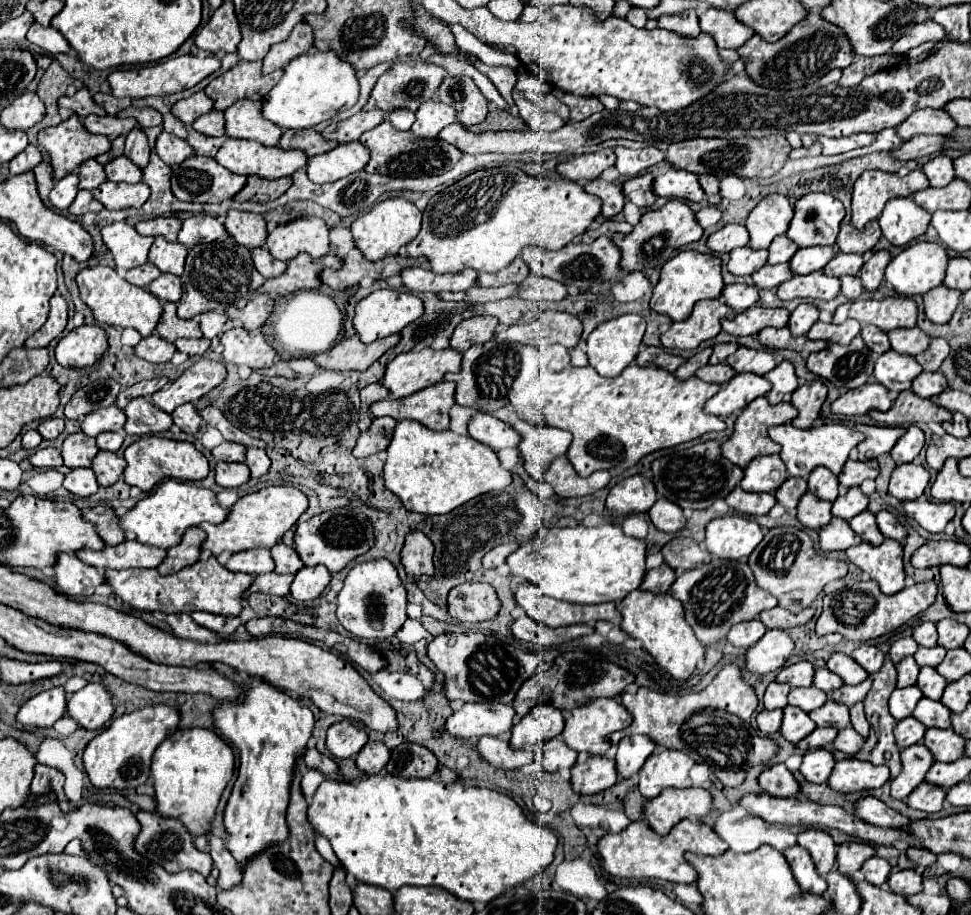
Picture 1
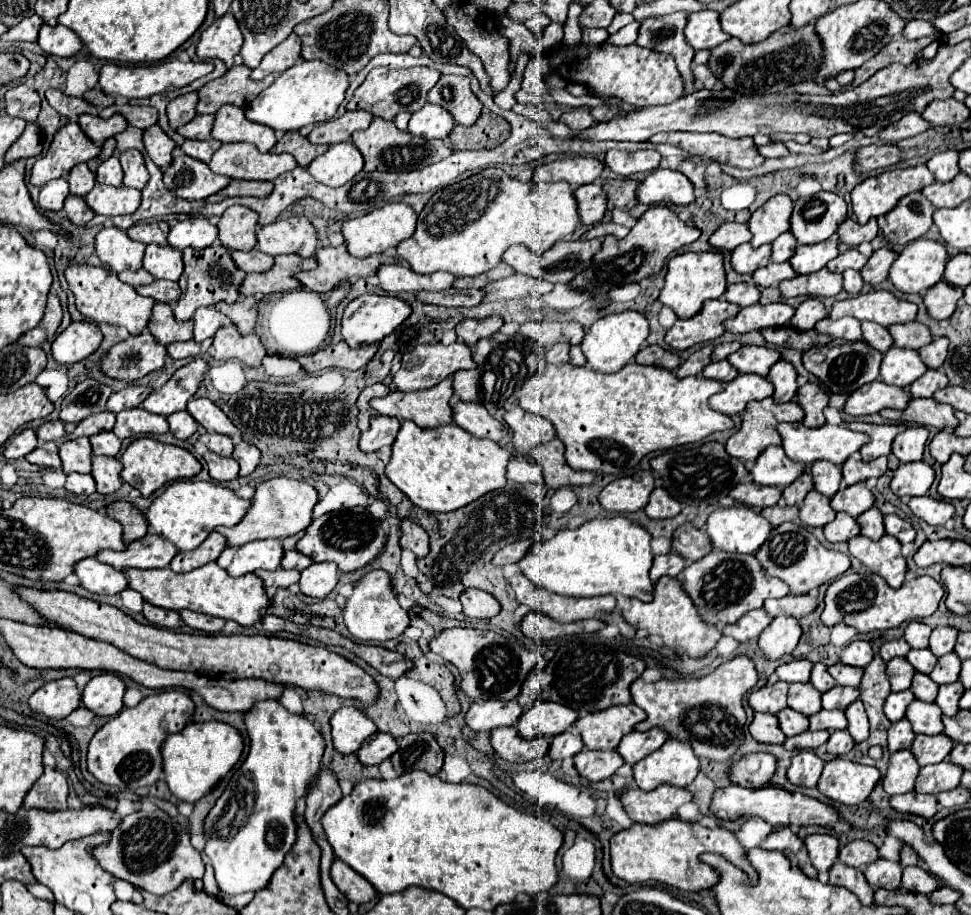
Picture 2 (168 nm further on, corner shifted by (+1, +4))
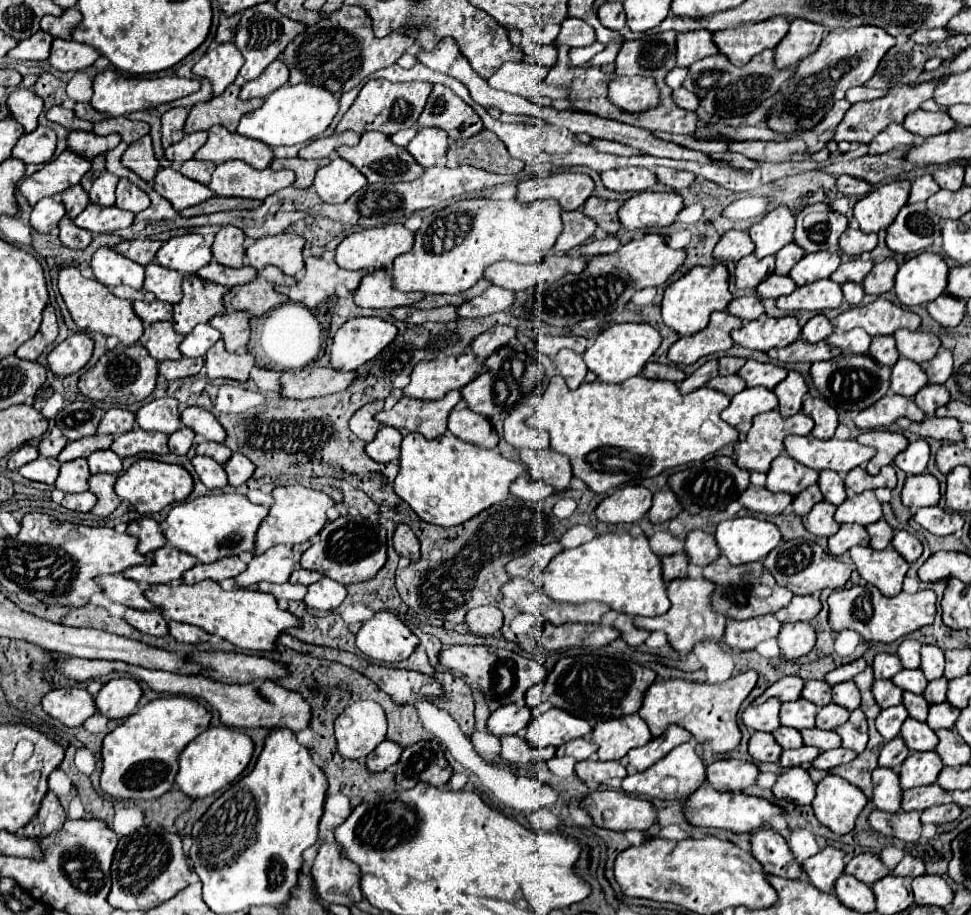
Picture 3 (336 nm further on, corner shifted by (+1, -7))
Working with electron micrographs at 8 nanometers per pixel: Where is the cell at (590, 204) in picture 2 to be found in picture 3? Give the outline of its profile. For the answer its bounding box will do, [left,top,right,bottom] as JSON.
[553,209,597,253]

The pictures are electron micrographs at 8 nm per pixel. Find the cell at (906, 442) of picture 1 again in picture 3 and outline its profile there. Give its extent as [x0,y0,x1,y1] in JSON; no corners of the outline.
[893,439,929,475]

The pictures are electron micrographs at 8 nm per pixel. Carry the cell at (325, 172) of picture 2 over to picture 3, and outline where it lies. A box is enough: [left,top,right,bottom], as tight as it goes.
[315,157,367,203]

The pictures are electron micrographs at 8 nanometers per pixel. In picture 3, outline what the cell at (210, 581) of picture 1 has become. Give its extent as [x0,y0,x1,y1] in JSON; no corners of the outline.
[145,579,299,651]

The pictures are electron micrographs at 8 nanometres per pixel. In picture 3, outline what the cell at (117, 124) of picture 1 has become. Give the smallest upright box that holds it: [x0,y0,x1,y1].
[67,131,121,159]

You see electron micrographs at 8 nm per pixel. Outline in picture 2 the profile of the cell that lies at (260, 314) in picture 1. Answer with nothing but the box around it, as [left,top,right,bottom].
[215,298,257,334]

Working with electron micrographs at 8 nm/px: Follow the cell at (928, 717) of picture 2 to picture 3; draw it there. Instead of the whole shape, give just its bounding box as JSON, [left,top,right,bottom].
[901,717,937,751]

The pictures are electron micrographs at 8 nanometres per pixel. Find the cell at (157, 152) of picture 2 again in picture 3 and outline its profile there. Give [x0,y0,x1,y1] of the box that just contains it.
[123,135,159,183]

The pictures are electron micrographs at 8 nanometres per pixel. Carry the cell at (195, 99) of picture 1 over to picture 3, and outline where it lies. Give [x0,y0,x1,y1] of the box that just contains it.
[161,107,189,149]

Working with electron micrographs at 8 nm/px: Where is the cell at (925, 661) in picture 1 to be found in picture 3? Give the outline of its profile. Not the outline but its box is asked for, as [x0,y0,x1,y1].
[893,669,929,693]

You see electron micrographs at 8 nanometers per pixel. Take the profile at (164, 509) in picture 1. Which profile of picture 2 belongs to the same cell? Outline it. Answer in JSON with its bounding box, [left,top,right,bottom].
[147,480,251,550]

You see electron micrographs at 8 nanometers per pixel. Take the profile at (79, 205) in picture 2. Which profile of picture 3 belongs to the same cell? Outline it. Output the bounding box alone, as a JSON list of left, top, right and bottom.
[59,215,91,249]

